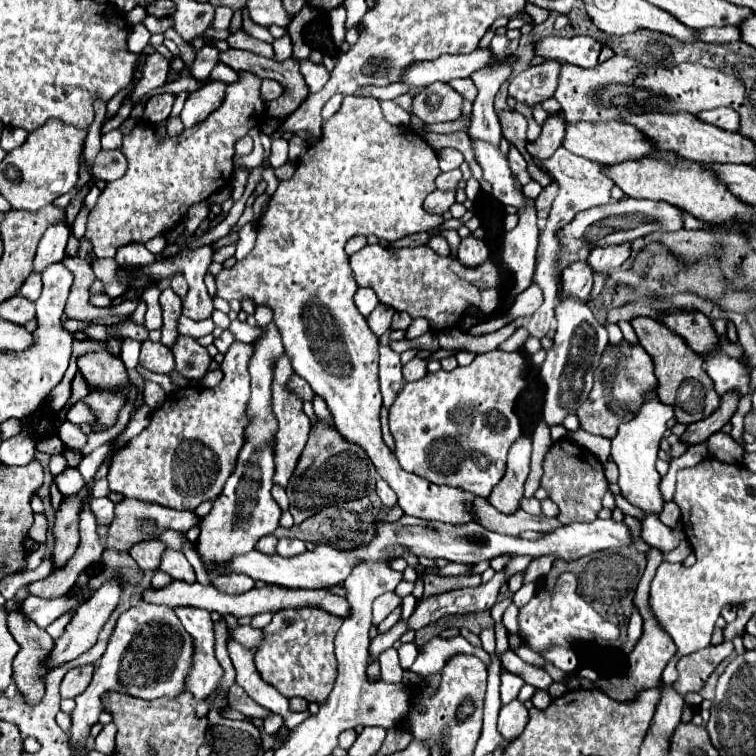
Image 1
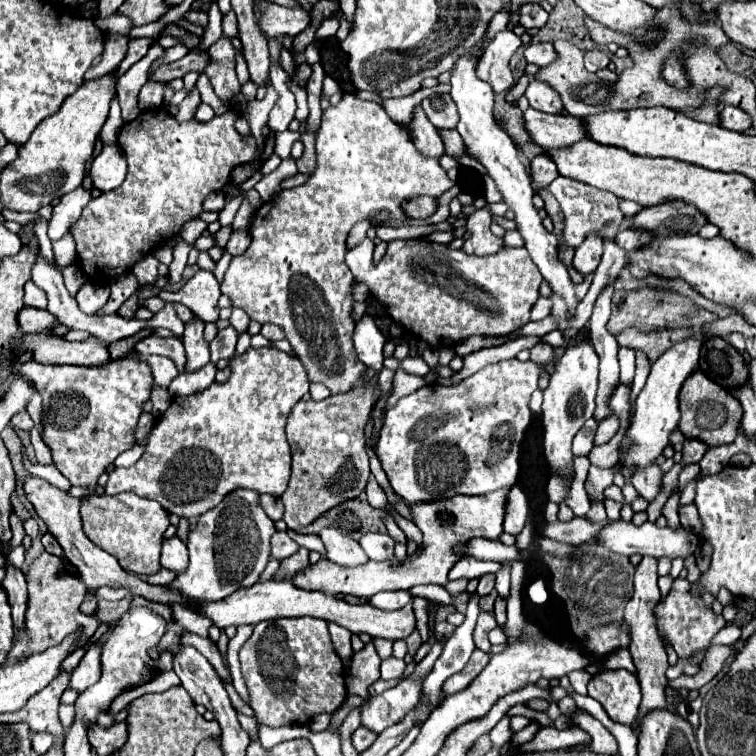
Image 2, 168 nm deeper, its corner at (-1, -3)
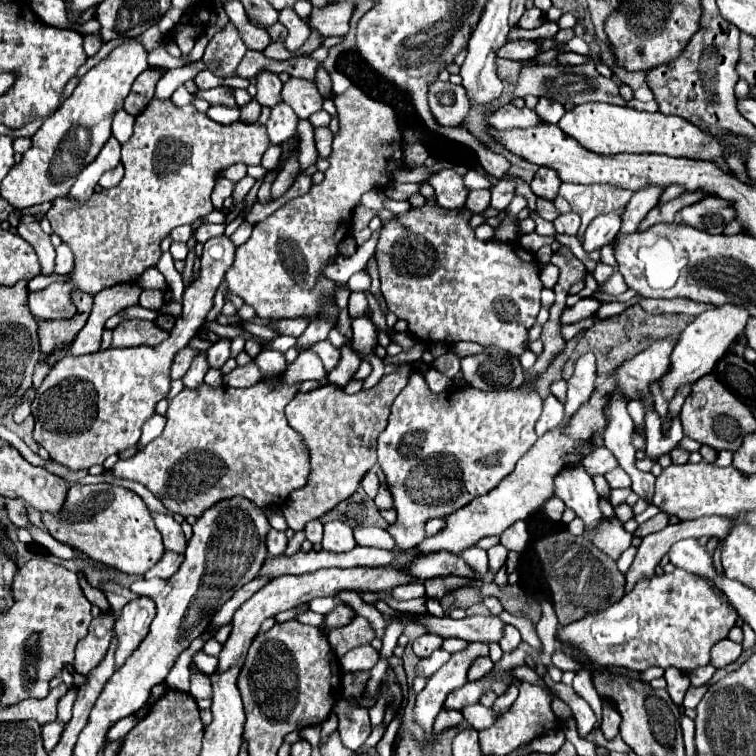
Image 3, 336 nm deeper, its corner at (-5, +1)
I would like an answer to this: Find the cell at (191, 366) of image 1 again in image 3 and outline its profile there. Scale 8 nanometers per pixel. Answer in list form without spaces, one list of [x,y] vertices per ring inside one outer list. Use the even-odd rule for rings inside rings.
[[[127,320],[113,330],[113,346],[157,346],[169,338],[169,332],[147,320]]]

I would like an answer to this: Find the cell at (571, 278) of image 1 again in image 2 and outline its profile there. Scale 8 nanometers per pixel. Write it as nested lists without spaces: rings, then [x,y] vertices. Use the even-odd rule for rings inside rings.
[[[589,232],[589,236],[585,236],[581,246],[575,248],[575,258],[573,258],[575,270],[581,272],[583,276],[591,274],[601,260],[601,252],[603,252],[601,232]]]

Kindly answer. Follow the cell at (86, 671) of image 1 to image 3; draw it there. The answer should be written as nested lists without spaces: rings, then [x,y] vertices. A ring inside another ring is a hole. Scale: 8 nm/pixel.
[[[101,614],[89,626],[89,634],[77,644],[73,668],[77,674],[89,674],[105,658],[113,638],[113,614]]]

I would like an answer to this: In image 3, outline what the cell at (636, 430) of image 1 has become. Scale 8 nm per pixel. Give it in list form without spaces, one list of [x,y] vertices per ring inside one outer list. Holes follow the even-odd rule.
[[[723,304],[721,308],[707,310],[699,314],[679,336],[673,352],[671,352],[671,364],[667,374],[659,380],[661,394],[667,402],[671,402],[679,388],[697,382],[701,376],[709,374],[715,368],[715,362],[725,354],[725,350],[731,346],[731,342],[743,334],[745,324],[749,320],[749,314],[741,308],[733,308],[733,304]]]

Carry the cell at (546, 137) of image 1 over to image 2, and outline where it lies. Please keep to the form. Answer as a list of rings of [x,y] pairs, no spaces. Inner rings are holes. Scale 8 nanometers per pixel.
[[[545,152],[531,160],[531,184],[535,192],[547,188],[557,176],[559,176],[557,166]]]

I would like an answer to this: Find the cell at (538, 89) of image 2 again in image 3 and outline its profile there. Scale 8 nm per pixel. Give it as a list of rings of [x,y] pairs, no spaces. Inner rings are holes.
[[[541,96],[541,98],[539,98],[539,102],[537,102],[537,106],[535,106],[535,112],[541,116],[541,120],[543,120],[543,122],[557,124],[557,122],[561,120],[561,116],[565,114],[565,108],[563,108],[563,104],[553,102],[553,100],[549,100],[549,98]]]

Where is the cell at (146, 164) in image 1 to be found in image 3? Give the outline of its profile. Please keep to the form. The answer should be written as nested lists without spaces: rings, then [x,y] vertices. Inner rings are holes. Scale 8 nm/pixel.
[[[153,98],[147,108],[135,118],[133,136],[123,144],[123,164],[125,176],[123,180],[111,188],[101,190],[99,194],[91,196],[87,202],[75,202],[67,196],[57,198],[53,208],[45,214],[51,222],[55,234],[67,242],[75,254],[75,268],[69,272],[67,284],[51,284],[37,292],[29,292],[28,306],[35,318],[71,318],[77,308],[71,302],[69,292],[73,288],[85,290],[89,294],[97,294],[101,288],[109,288],[115,284],[135,282],[147,268],[155,266],[161,256],[161,240],[181,224],[193,224],[197,218],[207,216],[213,210],[211,204],[211,190],[215,186],[217,174],[231,164],[243,162],[247,166],[257,166],[269,148],[267,128],[259,122],[245,124],[219,124],[207,118],[207,114],[197,112],[191,104],[177,108],[171,100],[157,100]]]

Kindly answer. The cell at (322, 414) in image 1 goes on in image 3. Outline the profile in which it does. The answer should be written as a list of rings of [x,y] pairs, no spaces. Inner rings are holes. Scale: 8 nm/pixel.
[[[301,352],[299,358],[289,364],[285,376],[289,376],[289,380],[315,380],[321,386],[329,384],[327,382],[327,370],[323,366],[323,362],[319,360],[319,356],[315,356],[313,352]]]

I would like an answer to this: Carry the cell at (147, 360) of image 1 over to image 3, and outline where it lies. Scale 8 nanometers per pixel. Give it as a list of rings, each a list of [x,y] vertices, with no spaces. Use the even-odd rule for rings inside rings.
[[[183,348],[175,354],[173,358],[173,364],[171,364],[171,378],[183,378],[185,372],[189,370],[189,364],[193,360],[193,356],[197,354],[197,350],[191,350],[191,348]]]

